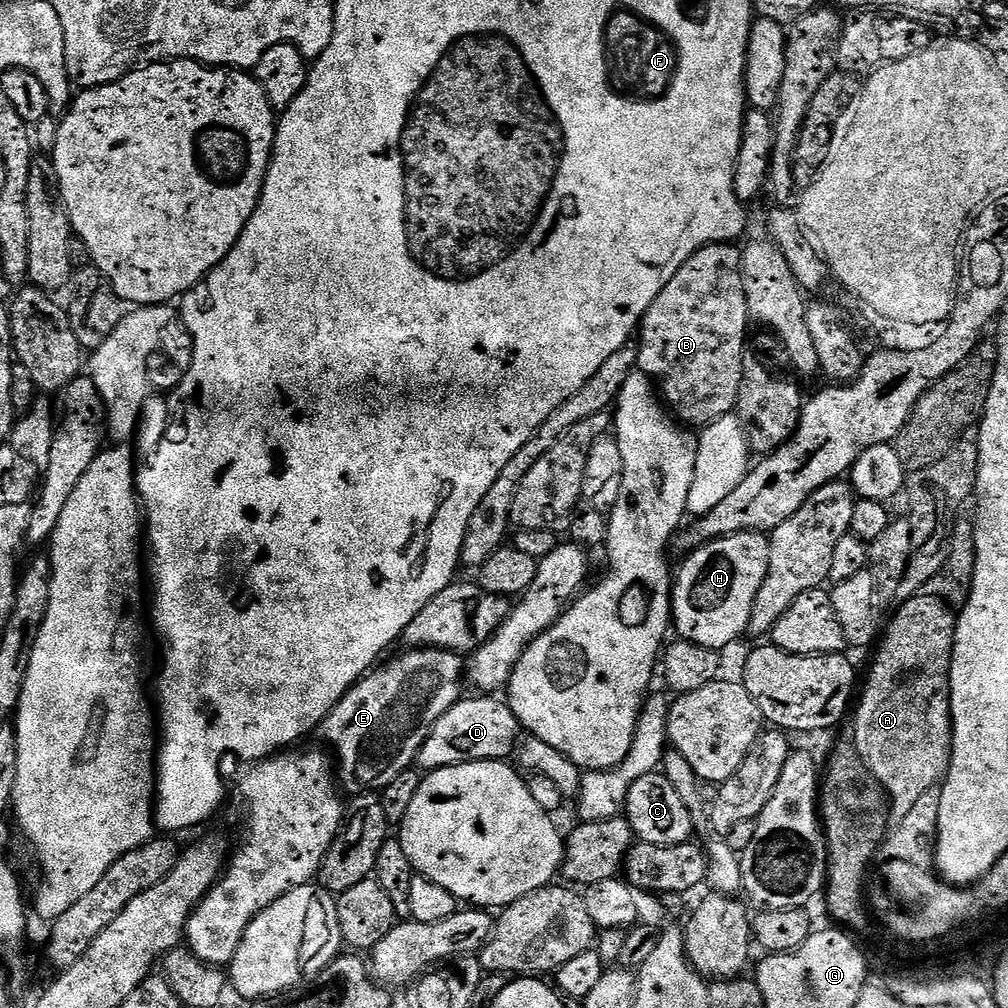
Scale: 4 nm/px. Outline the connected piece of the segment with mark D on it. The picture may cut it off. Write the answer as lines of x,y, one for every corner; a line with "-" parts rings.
492,694
472,695
476,696
469,700
468,697
461,698
457,704
450,706
450,710
446,710
446,714
442,714
442,718
438,718
438,722
434,722
434,730
430,730
426,742
422,742
422,750
416,755
416,764
425,773
455,764
483,760
507,761
517,751
522,729
511,706

